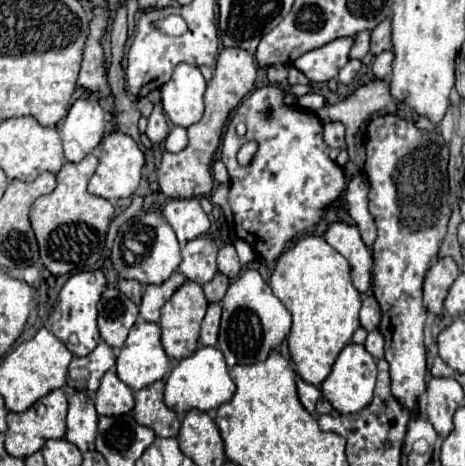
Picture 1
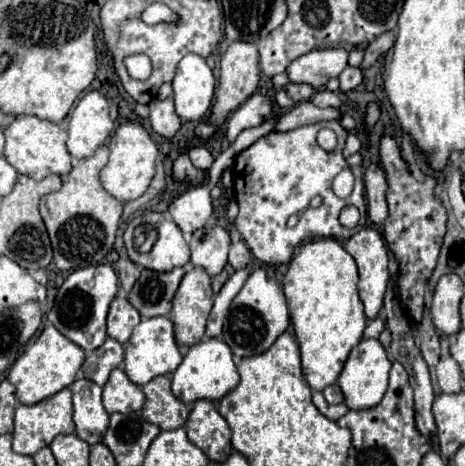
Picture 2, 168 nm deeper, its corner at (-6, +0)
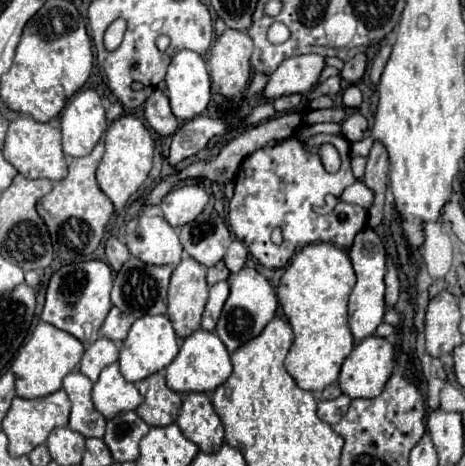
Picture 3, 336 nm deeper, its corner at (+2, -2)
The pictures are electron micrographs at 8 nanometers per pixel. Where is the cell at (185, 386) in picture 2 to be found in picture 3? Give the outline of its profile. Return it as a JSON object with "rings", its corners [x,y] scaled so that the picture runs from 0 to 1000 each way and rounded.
{"rings":[[[430,704],[396,730],[383,764],[361,781],[357,820],[361,820],[361,833],[378,837],[383,845],[456,841],[473,824],[486,820],[495,798],[499,798],[499,781],[495,781],[495,760],[482,742],[482,734],[460,712],[447,712],[447,708]]]}

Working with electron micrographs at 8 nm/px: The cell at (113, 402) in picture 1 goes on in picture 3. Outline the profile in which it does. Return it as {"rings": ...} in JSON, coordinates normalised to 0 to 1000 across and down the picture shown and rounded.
{"rings":[[[245,777],[215,798],[198,837],[198,863],[224,897],[245,897],[258,884],[292,880],[305,867],[305,845],[284,820],[267,815],[254,781]]]}

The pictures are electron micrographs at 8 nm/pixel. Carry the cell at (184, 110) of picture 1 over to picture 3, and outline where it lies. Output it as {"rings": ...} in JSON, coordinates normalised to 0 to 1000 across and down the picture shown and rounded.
{"rings":[[[387,107],[357,159],[361,210],[378,253],[413,258],[434,245],[452,219],[452,159],[430,116]]]}

